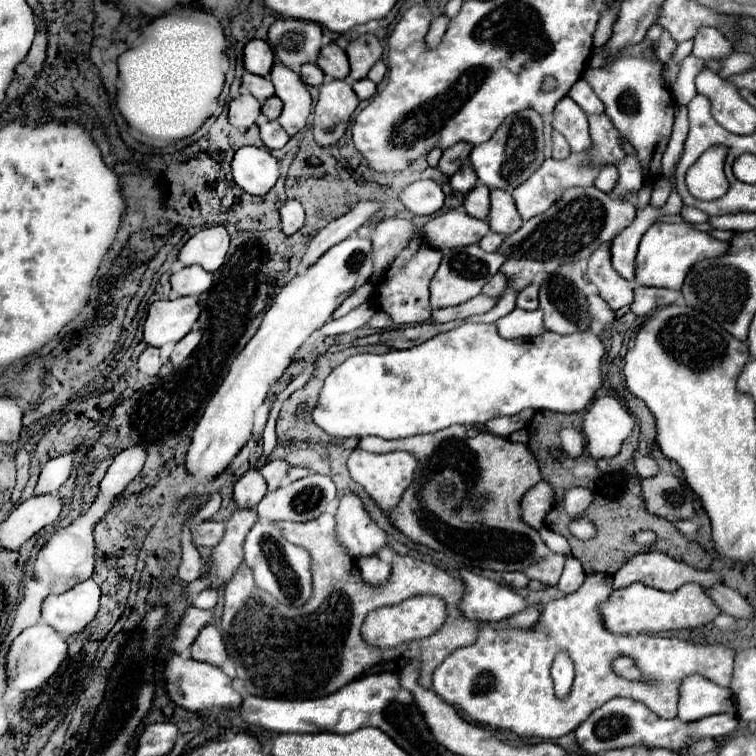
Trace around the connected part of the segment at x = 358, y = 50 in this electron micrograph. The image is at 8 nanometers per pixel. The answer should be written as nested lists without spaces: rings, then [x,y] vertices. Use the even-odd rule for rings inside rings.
[[[363,34],[349,42],[347,56],[351,64],[351,80],[361,80],[373,68],[373,64],[383,56],[383,46],[373,34]]]

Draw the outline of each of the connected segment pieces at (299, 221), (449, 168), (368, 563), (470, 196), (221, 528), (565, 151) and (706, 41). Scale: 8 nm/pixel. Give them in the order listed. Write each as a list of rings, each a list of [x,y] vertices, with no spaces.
[[[289,198],[281,208],[279,208],[279,214],[281,214],[281,228],[285,234],[295,234],[303,224],[305,224],[305,212],[303,212],[303,206],[299,200],[295,198]]]
[[[457,142],[453,144],[451,148],[443,150],[443,156],[439,160],[439,168],[443,174],[447,176],[453,176],[455,170],[459,170],[459,164],[463,164],[467,158],[469,158],[469,152],[471,152],[471,144],[469,142]]]
[[[373,556],[373,558],[363,558],[359,560],[359,570],[363,576],[363,582],[371,584],[371,586],[381,586],[387,582],[389,574],[391,574],[391,566],[385,564],[381,558]]]
[[[477,182],[477,186],[465,194],[465,202],[463,202],[467,214],[475,216],[475,218],[487,218],[489,212],[489,188],[481,182]]]
[[[205,520],[199,524],[199,538],[197,544],[201,546],[217,546],[219,540],[225,534],[225,524],[223,522],[215,522],[215,520]]]
[[[553,132],[553,158],[565,160],[569,154],[571,154],[571,150],[567,148],[567,140],[563,140],[563,136],[559,136],[559,132]]]
[[[709,26],[697,28],[697,34],[693,38],[693,56],[701,60],[709,60],[709,58],[721,60],[731,52],[733,52],[731,42],[717,28],[709,28]]]

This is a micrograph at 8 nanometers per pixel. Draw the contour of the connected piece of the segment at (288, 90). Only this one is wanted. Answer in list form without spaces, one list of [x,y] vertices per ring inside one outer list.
[[[275,62],[269,78],[275,86],[275,94],[285,104],[277,120],[291,136],[295,136],[299,130],[303,130],[307,122],[311,110],[311,94],[307,92],[307,86],[299,78],[299,74],[295,74],[289,66],[281,62]]]

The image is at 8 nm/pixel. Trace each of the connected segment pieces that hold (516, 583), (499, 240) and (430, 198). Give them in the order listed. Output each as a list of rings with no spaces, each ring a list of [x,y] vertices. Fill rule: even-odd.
[[[503,572],[503,580],[505,580],[505,584],[509,584],[513,588],[527,586],[527,578],[521,572]]]
[[[489,232],[489,234],[479,242],[479,246],[481,246],[483,250],[487,250],[487,252],[497,252],[503,242],[505,242],[505,236],[503,236],[503,234]]]
[[[419,180],[419,182],[409,184],[401,192],[401,202],[413,214],[429,216],[429,214],[435,214],[437,210],[441,210],[441,206],[443,206],[443,190],[433,180]]]

